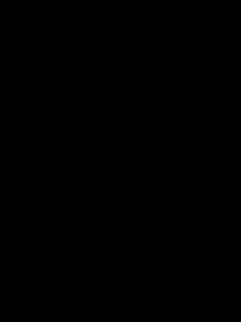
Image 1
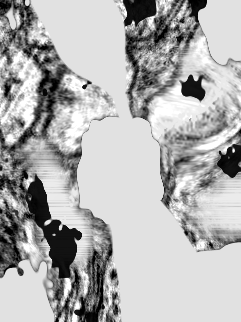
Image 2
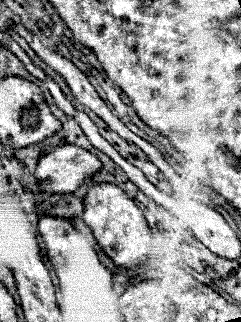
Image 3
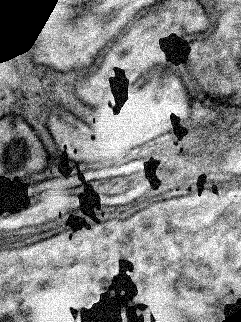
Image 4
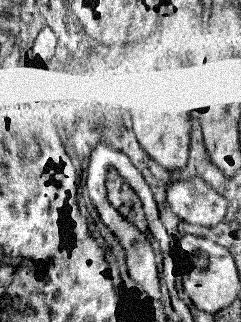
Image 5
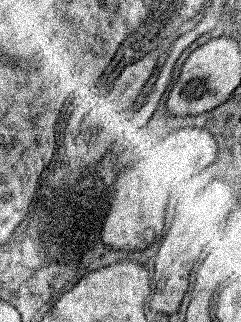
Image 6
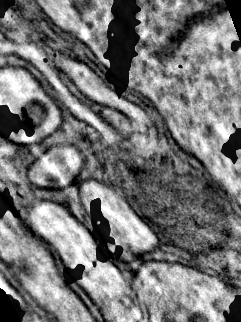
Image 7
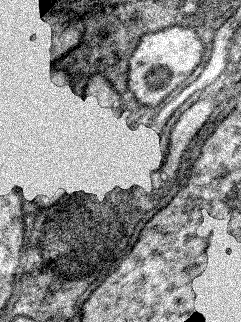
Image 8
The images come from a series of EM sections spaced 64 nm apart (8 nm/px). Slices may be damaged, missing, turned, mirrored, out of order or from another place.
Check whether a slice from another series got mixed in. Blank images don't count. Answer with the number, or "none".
none

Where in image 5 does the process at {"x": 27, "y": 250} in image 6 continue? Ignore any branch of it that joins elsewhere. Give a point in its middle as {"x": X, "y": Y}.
{"x": 45, "y": 47}

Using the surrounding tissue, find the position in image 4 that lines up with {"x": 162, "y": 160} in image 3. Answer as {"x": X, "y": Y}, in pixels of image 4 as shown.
{"x": 135, "y": 196}

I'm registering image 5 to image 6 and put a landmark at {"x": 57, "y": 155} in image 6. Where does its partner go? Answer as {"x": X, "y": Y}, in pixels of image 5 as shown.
{"x": 80, "y": 168}

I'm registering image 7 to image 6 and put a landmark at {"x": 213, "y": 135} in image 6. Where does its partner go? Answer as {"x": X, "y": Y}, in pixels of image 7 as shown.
{"x": 27, "y": 167}

